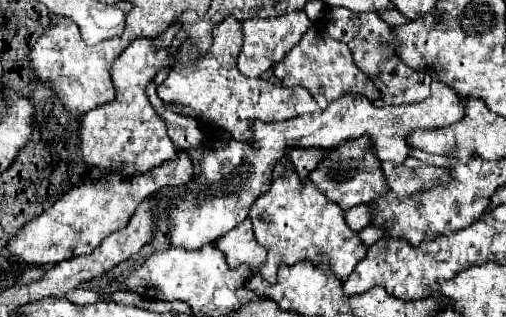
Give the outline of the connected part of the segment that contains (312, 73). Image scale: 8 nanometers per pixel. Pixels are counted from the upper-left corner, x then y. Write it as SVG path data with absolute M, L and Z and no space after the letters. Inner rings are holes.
M314 24L310 32L306 32L302 40L284 56L284 60L274 64L274 74L282 80L284 86L306 88L316 98L320 108L326 108L328 102L340 98L342 94L360 94L368 100L380 98L380 92L372 84L372 80L356 68L350 56L350 48L340 40L326 36L326 28L322 24Z

